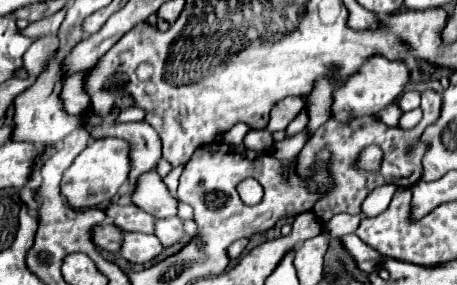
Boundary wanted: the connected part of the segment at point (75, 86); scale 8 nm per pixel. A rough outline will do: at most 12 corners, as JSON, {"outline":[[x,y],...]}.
{"outline":[[90,70],[72,72],[62,100],[70,114],[84,114],[92,104],[86,92]]}

